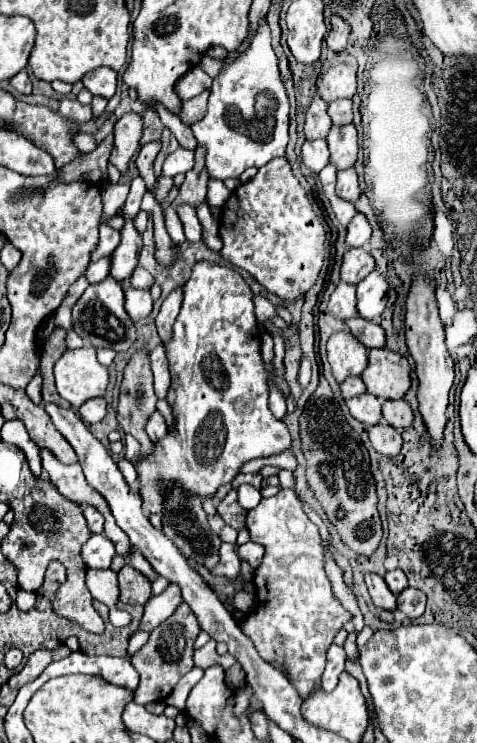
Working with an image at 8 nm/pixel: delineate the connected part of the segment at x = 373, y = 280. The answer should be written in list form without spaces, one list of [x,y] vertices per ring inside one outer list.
[[[372,272],[368,274],[368,278],[360,280],[356,284],[358,314],[366,320],[378,320],[378,316],[386,306],[386,292],[388,292],[388,282],[378,272]]]

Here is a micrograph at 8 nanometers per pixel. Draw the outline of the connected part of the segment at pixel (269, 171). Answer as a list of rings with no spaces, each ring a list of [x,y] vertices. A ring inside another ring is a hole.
[[[274,158],[250,182],[240,184],[222,208],[220,218],[224,242],[220,254],[250,272],[268,292],[294,300],[314,284],[324,260],[326,232],[286,158]]]

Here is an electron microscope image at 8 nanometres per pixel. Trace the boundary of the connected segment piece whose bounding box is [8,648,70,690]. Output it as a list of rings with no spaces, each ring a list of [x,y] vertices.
[[[58,648],[56,652],[46,652],[46,650],[38,650],[38,652],[34,652],[34,654],[30,654],[30,658],[28,658],[28,662],[26,662],[26,666],[20,670],[20,672],[16,672],[16,674],[12,674],[10,676],[10,680],[8,680],[8,684],[12,686],[12,688],[22,688],[24,684],[28,684],[28,682],[32,682],[32,680],[36,680],[40,674],[42,674],[42,670],[50,664],[50,662],[54,662],[54,660],[62,660],[64,656],[68,656],[70,654],[70,650],[68,648]]]

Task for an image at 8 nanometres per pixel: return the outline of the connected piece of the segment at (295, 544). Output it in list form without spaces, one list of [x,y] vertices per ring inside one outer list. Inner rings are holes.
[[[282,488],[276,496],[262,498],[256,508],[246,512],[246,528],[250,532],[250,540],[262,544],[266,548],[266,554],[262,564],[254,572],[258,606],[244,618],[240,628],[252,640],[258,654],[266,662],[272,660],[284,668],[300,698],[310,698],[320,688],[320,678],[326,666],[326,650],[330,648],[336,632],[344,626],[344,622],[350,620],[352,614],[344,610],[332,594],[330,582],[322,568],[322,546],[318,528],[310,522],[310,518],[302,510],[302,502],[292,490]]]

